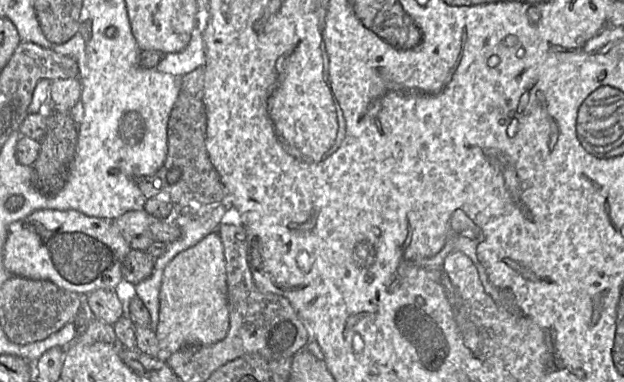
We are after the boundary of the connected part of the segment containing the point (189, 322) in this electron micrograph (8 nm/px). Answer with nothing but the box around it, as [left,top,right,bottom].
[155,232,229,356]

